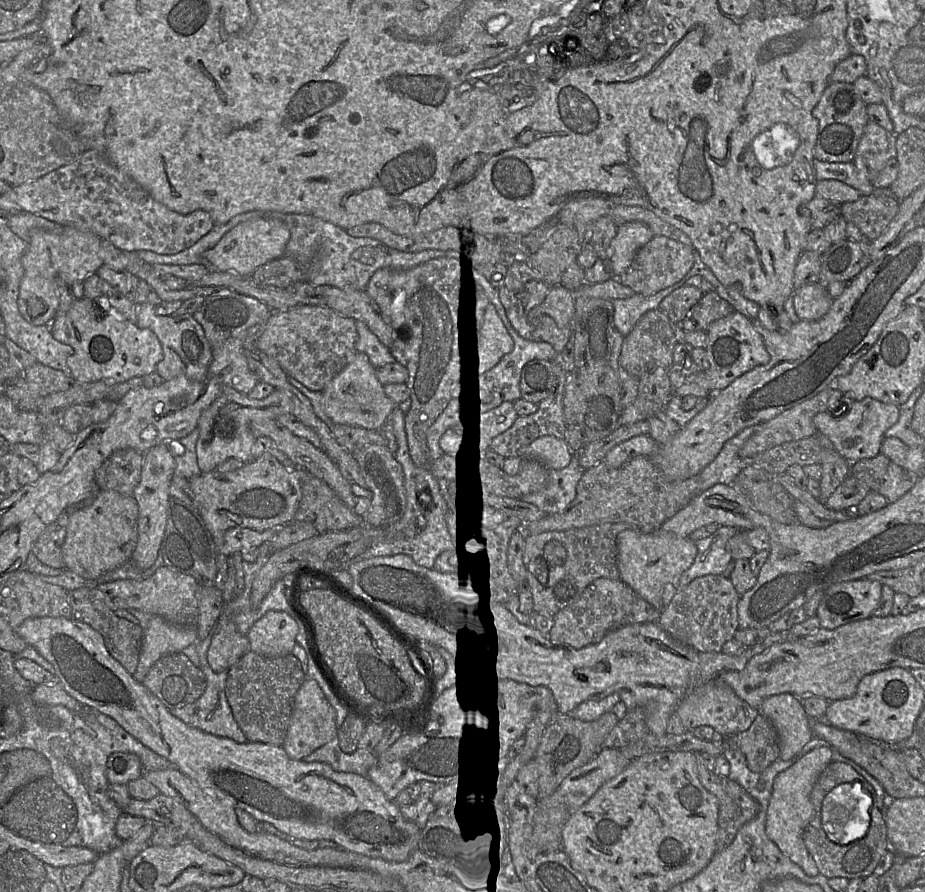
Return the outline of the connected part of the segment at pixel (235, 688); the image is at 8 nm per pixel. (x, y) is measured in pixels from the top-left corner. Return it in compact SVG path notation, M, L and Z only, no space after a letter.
M248 651L228 670L225 687L227 701L249 742L282 746L289 727L294 696L305 679L302 664L292 653L266 658Z

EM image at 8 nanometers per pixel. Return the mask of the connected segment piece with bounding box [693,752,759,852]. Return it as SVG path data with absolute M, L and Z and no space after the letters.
M700 752L693 753L695 753L697 773L701 783L719 801L716 850L720 852L733 842L739 829L757 815L759 812L759 804L737 782L730 780L726 776L716 775L713 771L708 770L702 763Z

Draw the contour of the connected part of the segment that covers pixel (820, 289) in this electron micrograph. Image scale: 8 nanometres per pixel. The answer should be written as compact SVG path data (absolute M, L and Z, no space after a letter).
M822 282L803 286L793 293L795 312L800 320L818 320L830 309L833 298Z

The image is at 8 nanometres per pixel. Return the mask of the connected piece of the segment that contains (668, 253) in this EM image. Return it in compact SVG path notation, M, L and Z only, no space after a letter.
M663 235L654 236L634 257L631 265L617 278L636 294L651 296L681 281L695 262L694 250L682 242Z

